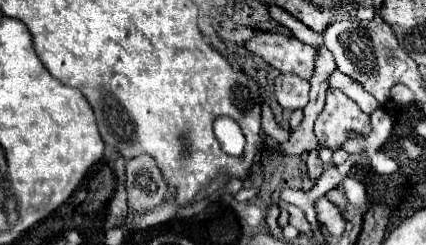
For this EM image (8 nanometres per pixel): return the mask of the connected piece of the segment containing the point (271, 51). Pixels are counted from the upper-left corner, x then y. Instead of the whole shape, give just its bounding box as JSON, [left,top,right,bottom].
[244,31,316,79]

